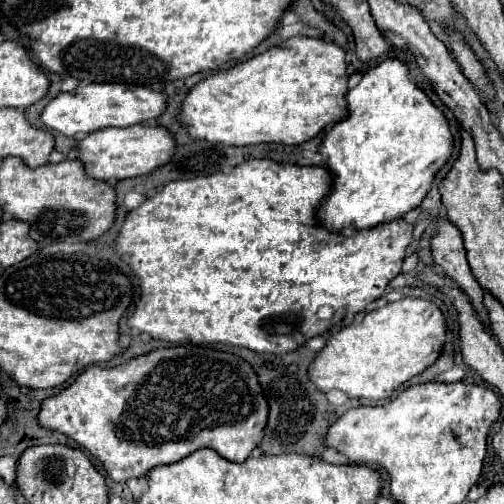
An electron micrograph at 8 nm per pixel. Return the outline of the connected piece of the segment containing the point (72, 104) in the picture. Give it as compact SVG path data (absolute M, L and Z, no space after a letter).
M89 83L79 85L73 93L59 93L41 113L43 127L55 129L67 137L83 137L105 127L129 127L157 119L167 109L167 95L145 85L125 83Z

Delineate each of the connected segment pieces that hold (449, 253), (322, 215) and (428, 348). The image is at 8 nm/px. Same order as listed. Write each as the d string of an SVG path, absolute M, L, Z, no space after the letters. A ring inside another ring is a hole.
M437 217L431 247L433 247L435 265L457 283L457 287L469 297L469 303L477 313L477 317L489 325L487 309L483 305L483 289L469 269L463 249L463 237L459 229L455 229L455 225L445 217Z
M395 57L369 69L361 83L347 93L347 105L347 119L335 123L319 147L323 165L333 173L333 189L319 209L319 219L331 231L367 229L389 219L399 219L419 207L429 193L435 175L445 167L453 151L453 135L447 117L433 105L425 91L411 81L409 67Z
M407 297L365 313L361 323L351 323L335 331L325 349L315 357L311 377L323 393L339 389L357 399L387 399L397 387L437 361L445 339L447 323L441 309L431 301Z

